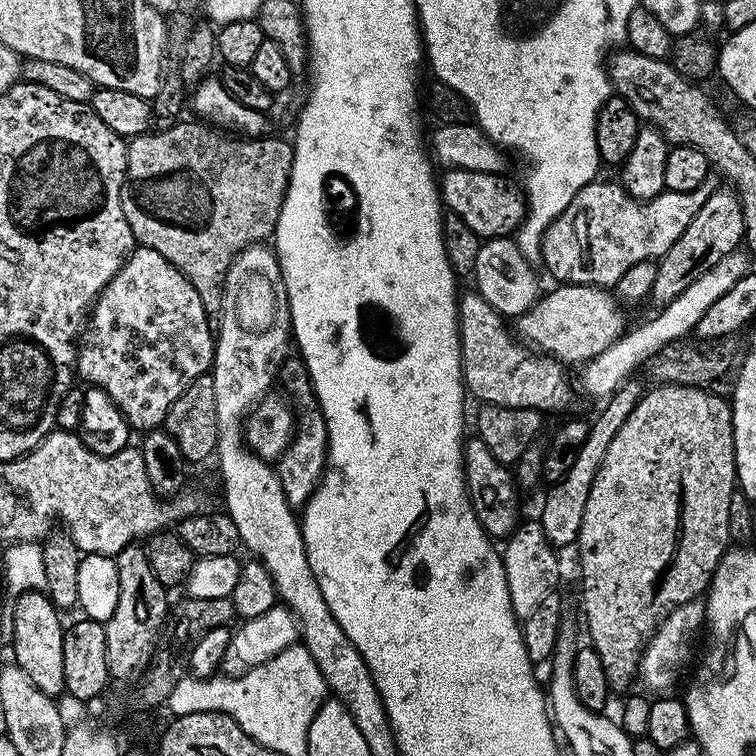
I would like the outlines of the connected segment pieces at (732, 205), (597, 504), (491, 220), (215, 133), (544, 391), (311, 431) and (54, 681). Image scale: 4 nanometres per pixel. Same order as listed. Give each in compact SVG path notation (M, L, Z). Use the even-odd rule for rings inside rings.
M726 188L717 189L706 200L702 209L698 210L698 214L694 216L681 238L678 238L674 246L660 258L650 295L651 301L654 300L656 305L663 306L679 296L696 277L712 268L726 254L739 249L745 239L744 230L745 218L739 196L735 191Z
M661 384L652 386L641 396L638 406L626 422L622 422L622 430L614 434L614 442L610 442L610 450L606 450L606 458L602 458L598 474L594 478L594 486L590 486L590 494L583 511L582 524L578 539L580 548L580 580L584 589L580 592L580 600L584 603L584 624L588 627L591 647L602 658L602 666L606 670L609 689L628 688L638 676L640 654L644 646L655 632L660 621L678 606L697 599L707 589L712 573L720 565L720 559L730 547L728 534L730 494L736 490L736 447L732 433L732 406L723 395L707 392L694 386L678 386L677 384Z
M450 168L443 174L445 176L438 184L443 207L451 215L462 218L481 241L492 240L495 236L511 237L519 229L524 221L526 201L523 191L517 185L515 188L507 180L507 175L461 168Z
M176 122L171 126L161 127L161 132L149 131L142 136L133 136L127 141L128 145L128 169L124 175L124 189L120 197L122 198L122 214L126 214L126 222L130 222L130 230L134 234L137 245L158 250L166 262L170 262L179 270L183 276L198 290L198 298L202 298L205 308L209 310L219 309L224 298L224 275L228 273L232 259L244 248L251 248L268 239L275 233L278 214L282 210L282 202L286 198L288 189L288 175L292 172L292 149L293 145L284 140L279 140L271 134L263 138L237 138L232 134L225 134L215 127L204 122L196 124L184 124Z
M475 290L461 291L456 305L460 323L460 366L464 371L464 387L472 392L484 404L529 408L541 414L556 412L572 400L572 384L568 381L565 365L551 356L545 356L535 350L529 350L519 339L514 338L511 327L506 325L505 317L494 310Z
M292 354L279 365L278 380L284 383L283 391L295 408L295 432L289 446L275 461L278 482L282 482L282 490L286 494L286 502L294 510L303 509L314 490L324 477L324 469L328 466L328 427L324 414L316 402L316 394L312 390L312 379L308 368L299 355Z
M25 591L15 599L12 604L11 659L22 670L22 674L26 674L26 678L30 678L30 682L42 690L42 694L59 697L64 692L66 678L62 663L65 625L60 624L61 613L43 591Z

